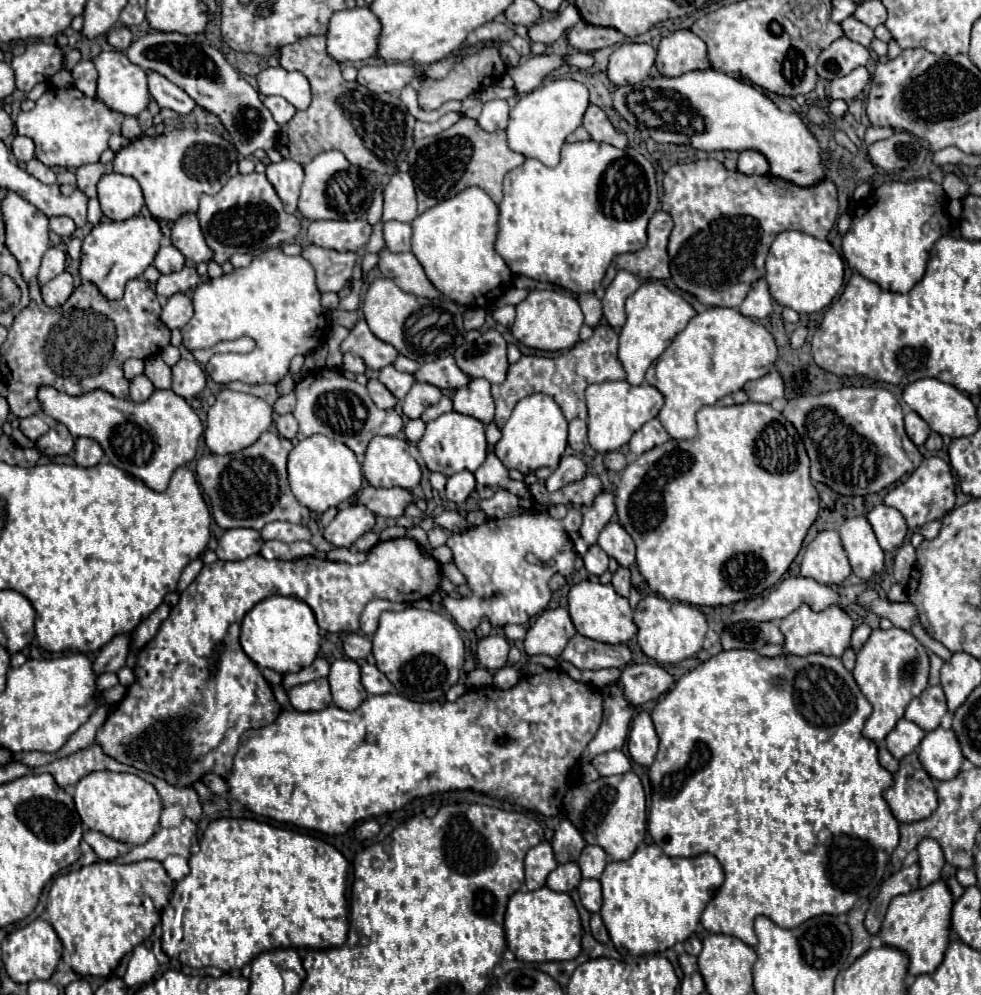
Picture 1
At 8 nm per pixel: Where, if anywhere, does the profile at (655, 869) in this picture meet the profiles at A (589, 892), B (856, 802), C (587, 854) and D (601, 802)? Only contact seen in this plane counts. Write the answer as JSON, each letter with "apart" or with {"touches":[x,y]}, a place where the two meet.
{"A":{"touches":[601,895]},"B":{"touches":[696,855]},"C":{"touches":[603,869]},"D":{"touches":[628,857]}}

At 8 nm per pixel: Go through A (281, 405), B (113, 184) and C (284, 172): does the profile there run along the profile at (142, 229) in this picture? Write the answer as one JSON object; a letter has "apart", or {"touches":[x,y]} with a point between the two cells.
{"A":"apart","B":{"touches":[123,220]},"C":"apart"}

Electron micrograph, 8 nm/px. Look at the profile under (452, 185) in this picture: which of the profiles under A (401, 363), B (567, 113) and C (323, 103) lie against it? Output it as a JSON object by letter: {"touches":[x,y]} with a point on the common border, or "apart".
{"A":"apart","B":{"touches":[513,149]},"C":{"touches":[409,150]}}

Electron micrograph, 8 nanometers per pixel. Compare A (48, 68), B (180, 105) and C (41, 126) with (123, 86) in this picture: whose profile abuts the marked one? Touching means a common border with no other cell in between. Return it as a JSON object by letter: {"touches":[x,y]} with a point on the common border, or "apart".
{"A":"apart","B":{"touches":[148,85]},"C":{"touches":[110,107]}}

